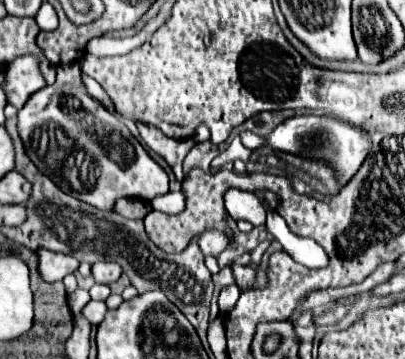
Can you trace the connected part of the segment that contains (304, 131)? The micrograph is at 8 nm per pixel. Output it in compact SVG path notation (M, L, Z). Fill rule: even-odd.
M313 114L287 118L277 128L273 128L267 136L244 131L240 134L240 138L243 145L251 150L267 146L275 152L287 152L287 154L295 154L307 160L323 160L325 164L333 168L339 188L343 188L357 174L359 166L363 164L363 160L367 158L371 150L371 138L363 128L357 128L349 122L343 122L331 116L313 116Z

